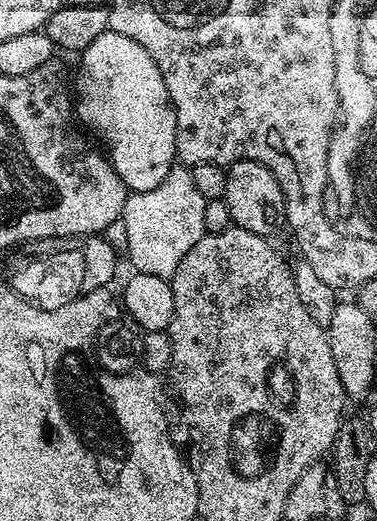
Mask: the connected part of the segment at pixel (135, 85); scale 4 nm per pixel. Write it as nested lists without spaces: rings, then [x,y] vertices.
[[[108,31],[100,34],[100,38],[96,38],[96,42],[92,42],[92,46],[88,46],[81,52],[79,60],[82,61],[78,64],[78,77],[75,80],[73,77],[72,80],[72,88],[76,93],[77,119],[79,121],[82,119],[106,143],[107,149],[105,148],[105,151],[108,153],[110,165],[114,167],[116,174],[122,179],[127,190],[130,192],[143,192],[144,190],[153,190],[156,186],[160,186],[160,182],[164,182],[164,174],[168,174],[168,170],[174,167],[178,155],[176,150],[176,114],[174,113],[174,104],[170,101],[170,95],[164,86],[164,78],[160,74],[156,62],[152,62],[152,54],[148,54],[148,50],[144,50],[144,46],[140,46],[140,42],[136,42],[132,38],[124,38],[124,34]]]

